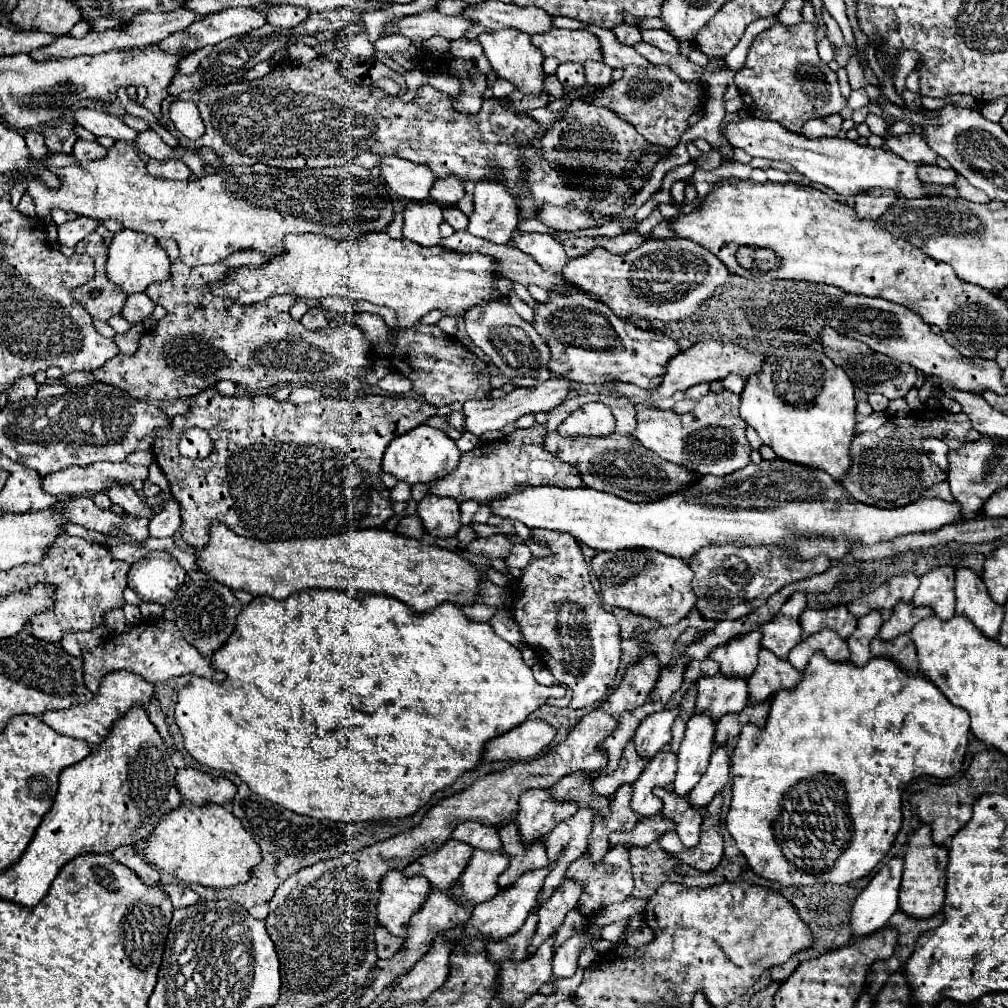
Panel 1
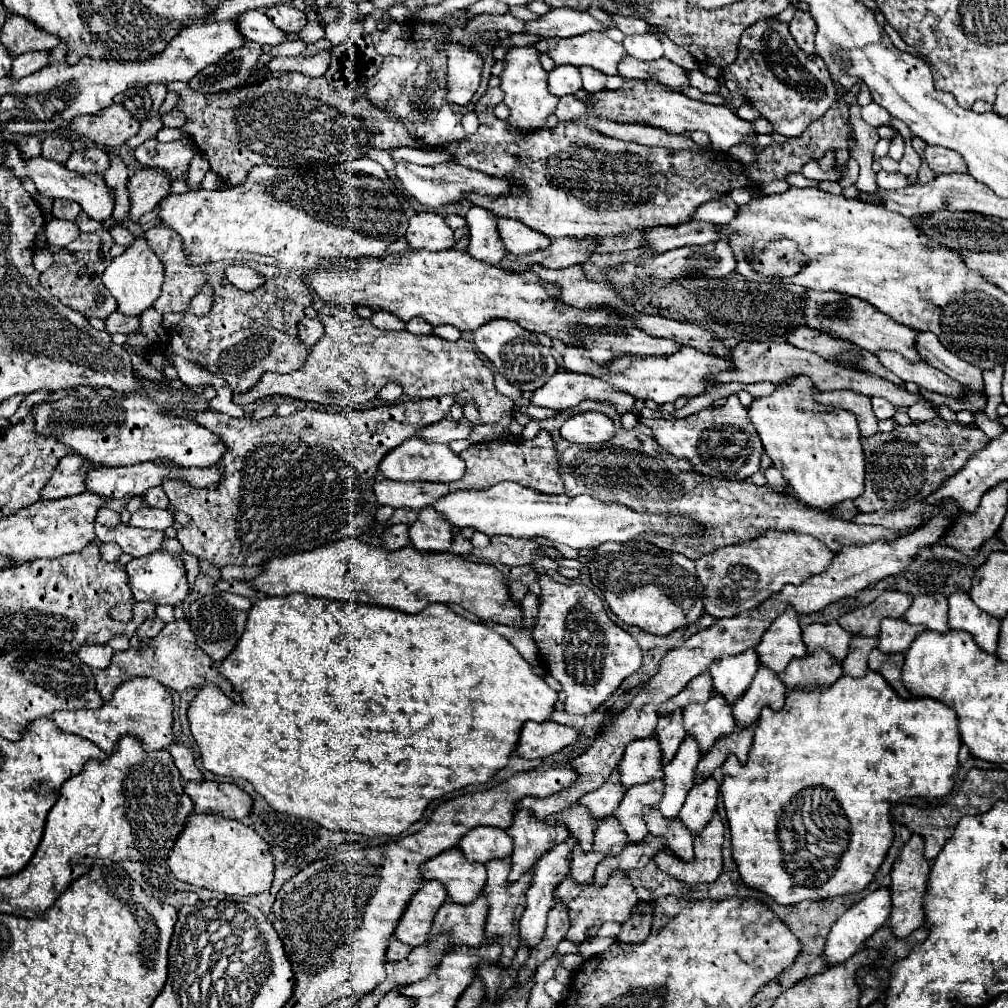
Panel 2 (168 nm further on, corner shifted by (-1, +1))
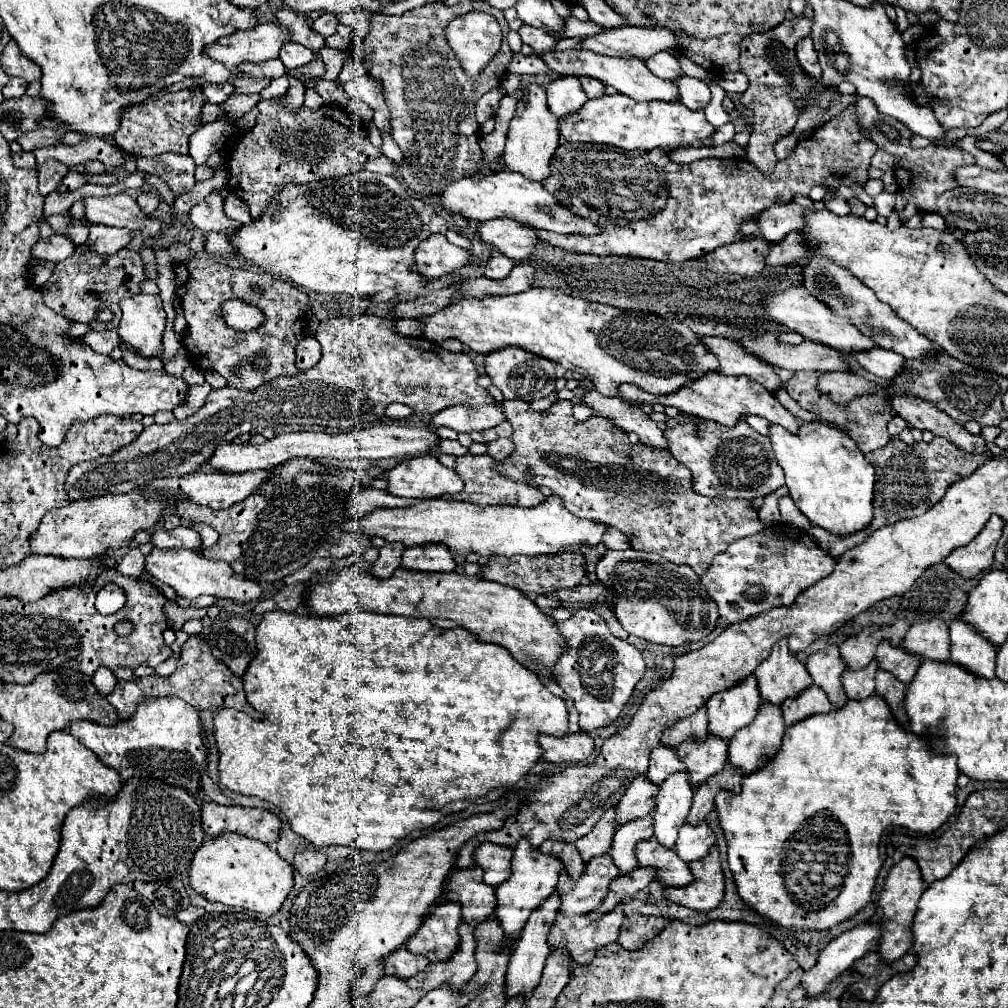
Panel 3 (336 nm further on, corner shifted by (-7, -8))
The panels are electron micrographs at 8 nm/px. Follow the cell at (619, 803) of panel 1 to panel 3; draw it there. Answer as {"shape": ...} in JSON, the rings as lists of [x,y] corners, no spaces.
{"shape":[[[610,854],[592,858],[586,864],[586,870],[580,880],[574,880],[572,876],[568,876],[568,872],[562,872],[556,886],[562,896],[560,912],[574,916],[598,910],[600,902],[608,892],[610,880],[616,876],[620,876],[620,870],[616,868]]]}

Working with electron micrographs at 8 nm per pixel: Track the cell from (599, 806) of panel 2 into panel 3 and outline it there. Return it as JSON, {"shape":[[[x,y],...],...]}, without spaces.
{"shape":[[[602,816],[602,820],[594,824],[594,828],[590,830],[590,834],[582,836],[582,838],[576,842],[576,848],[580,850],[584,862],[588,862],[592,856],[602,856],[602,854],[606,854],[606,852],[610,850],[614,832],[616,832],[614,816]]]}

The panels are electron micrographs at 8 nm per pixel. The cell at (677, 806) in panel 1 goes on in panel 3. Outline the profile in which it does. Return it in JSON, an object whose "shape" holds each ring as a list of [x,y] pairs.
{"shape":[[[652,836],[650,840],[642,840],[638,844],[638,848],[636,848],[636,856],[638,856],[640,866],[658,868],[656,878],[664,886],[686,886],[686,884],[690,884],[694,880],[688,862],[680,860],[676,850],[664,848],[656,840],[656,836]]]}

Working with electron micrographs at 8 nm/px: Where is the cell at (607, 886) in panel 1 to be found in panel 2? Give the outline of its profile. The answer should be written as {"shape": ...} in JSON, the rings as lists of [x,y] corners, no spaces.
{"shape":[[[616,871],[616,875],[610,877],[606,887],[594,887],[594,885],[578,885],[574,883],[574,879],[566,877],[554,891],[554,899],[560,901],[566,909],[568,909],[568,917],[570,917],[570,929],[566,939],[580,943],[586,937],[594,937],[598,933],[598,929],[602,927],[602,923],[606,921],[618,921],[624,923],[630,917],[630,911],[636,907],[638,897],[634,893],[634,887],[630,885],[630,879],[622,873]]]}

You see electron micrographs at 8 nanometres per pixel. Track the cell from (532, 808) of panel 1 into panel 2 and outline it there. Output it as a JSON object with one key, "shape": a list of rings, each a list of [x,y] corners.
{"shape":[[[516,811],[514,823],[506,829],[506,833],[514,841],[512,853],[512,871],[508,881],[514,883],[522,873],[530,871],[534,863],[550,851],[550,847],[568,839],[568,831],[562,825],[546,827],[546,823],[538,821],[530,811]]]}

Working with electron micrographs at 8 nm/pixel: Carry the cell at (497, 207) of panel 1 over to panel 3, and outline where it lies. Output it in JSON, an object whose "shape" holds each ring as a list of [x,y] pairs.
{"shape":[[[492,250],[492,256],[490,256],[488,264],[486,264],[484,276],[486,278],[494,278],[494,280],[500,280],[500,278],[506,278],[512,268],[514,268],[514,262],[512,260],[508,260],[502,252]]]}

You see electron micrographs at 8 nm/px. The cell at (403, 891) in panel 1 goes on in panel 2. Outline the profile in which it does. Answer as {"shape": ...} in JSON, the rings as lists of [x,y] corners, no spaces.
{"shape":[[[426,881],[422,883],[420,891],[410,899],[402,921],[396,927],[396,937],[402,943],[408,943],[412,947],[420,947],[426,943],[426,935],[432,927],[432,919],[442,907],[442,903],[448,901],[446,889],[438,881]]]}

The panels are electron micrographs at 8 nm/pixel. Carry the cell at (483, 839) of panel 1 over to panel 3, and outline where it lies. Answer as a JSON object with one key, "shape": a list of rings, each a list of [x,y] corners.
{"shape":[[[482,842],[474,850],[474,862],[484,870],[484,882],[500,886],[502,882],[508,880],[512,852],[514,852],[512,848],[492,842]]]}

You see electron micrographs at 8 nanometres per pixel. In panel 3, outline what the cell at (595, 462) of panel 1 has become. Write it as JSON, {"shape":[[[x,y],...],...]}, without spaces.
{"shape":[[[502,400],[500,404],[504,408],[506,420],[510,420],[514,428],[512,442],[516,450],[504,460],[502,468],[498,470],[510,480],[524,482],[524,472],[530,466],[534,474],[532,486],[548,486],[556,496],[564,500],[566,508],[574,516],[600,520],[602,524],[618,528],[628,536],[630,546],[636,550],[656,552],[670,562],[688,564],[698,576],[702,576],[704,570],[712,564],[714,556],[724,552],[724,548],[728,548],[734,540],[762,532],[766,528],[766,524],[760,522],[758,510],[752,508],[750,500],[708,498],[694,492],[690,470],[678,460],[674,460],[668,450],[650,448],[646,444],[632,444],[624,430],[612,426],[604,418],[592,416],[584,422],[576,422],[572,418],[570,400],[558,400],[556,404],[552,404],[548,408],[548,416],[530,410],[528,402]]]}

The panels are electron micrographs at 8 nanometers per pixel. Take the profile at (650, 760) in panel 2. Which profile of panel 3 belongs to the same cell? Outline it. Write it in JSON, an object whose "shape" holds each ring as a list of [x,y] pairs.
{"shape":[[[646,774],[636,776],[616,806],[616,822],[624,824],[650,814],[656,806],[656,796],[658,786],[652,780],[648,780]]]}

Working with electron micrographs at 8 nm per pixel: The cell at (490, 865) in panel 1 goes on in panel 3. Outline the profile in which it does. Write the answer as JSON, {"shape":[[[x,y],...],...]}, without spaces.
{"shape":[[[462,922],[458,926],[458,936],[460,936],[460,944],[448,960],[430,962],[424,972],[418,972],[416,976],[408,978],[408,984],[412,988],[424,988],[428,992],[448,982],[452,984],[452,988],[462,990],[468,984],[468,980],[474,976],[478,968],[476,958],[474,958],[474,952],[476,952],[474,928]]]}

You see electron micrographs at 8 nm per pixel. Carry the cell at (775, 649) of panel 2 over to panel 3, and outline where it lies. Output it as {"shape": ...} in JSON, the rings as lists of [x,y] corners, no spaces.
{"shape":[[[780,638],[770,656],[754,670],[758,678],[760,696],[766,702],[782,704],[788,696],[796,696],[800,690],[812,686],[806,666],[788,648],[788,638]]]}

